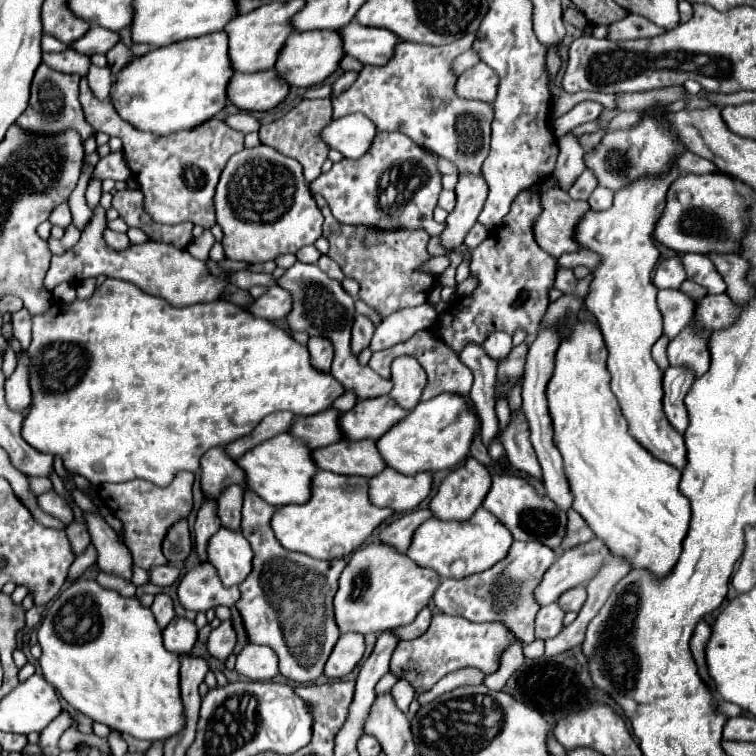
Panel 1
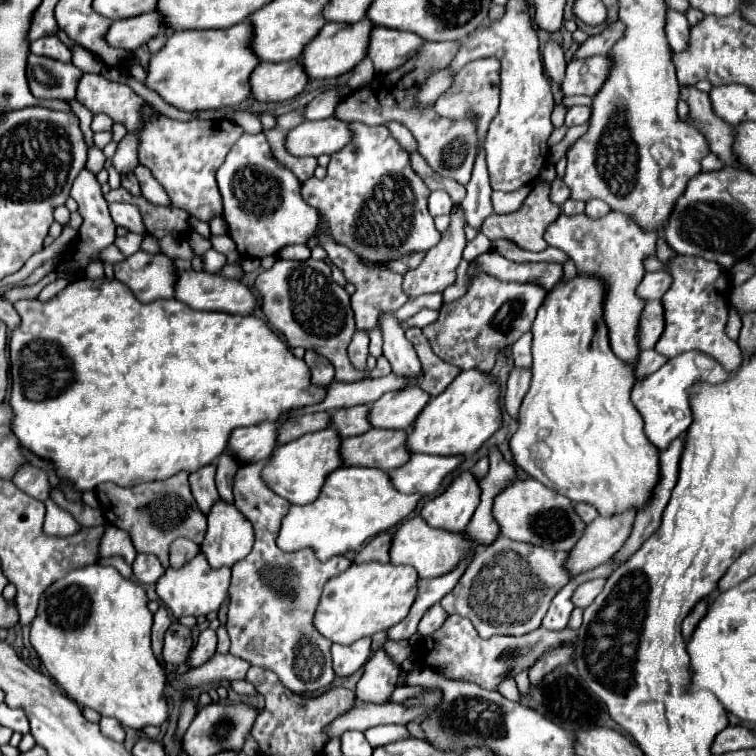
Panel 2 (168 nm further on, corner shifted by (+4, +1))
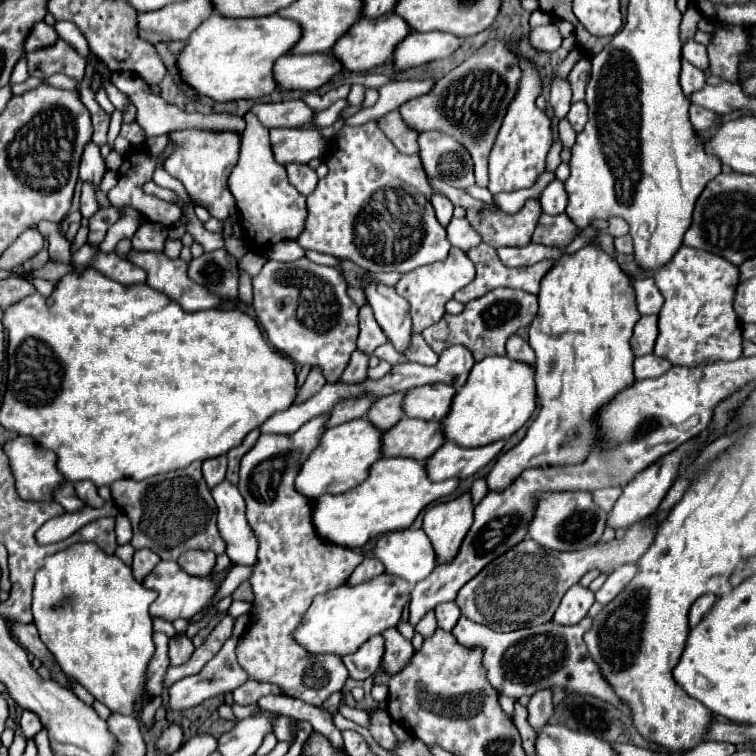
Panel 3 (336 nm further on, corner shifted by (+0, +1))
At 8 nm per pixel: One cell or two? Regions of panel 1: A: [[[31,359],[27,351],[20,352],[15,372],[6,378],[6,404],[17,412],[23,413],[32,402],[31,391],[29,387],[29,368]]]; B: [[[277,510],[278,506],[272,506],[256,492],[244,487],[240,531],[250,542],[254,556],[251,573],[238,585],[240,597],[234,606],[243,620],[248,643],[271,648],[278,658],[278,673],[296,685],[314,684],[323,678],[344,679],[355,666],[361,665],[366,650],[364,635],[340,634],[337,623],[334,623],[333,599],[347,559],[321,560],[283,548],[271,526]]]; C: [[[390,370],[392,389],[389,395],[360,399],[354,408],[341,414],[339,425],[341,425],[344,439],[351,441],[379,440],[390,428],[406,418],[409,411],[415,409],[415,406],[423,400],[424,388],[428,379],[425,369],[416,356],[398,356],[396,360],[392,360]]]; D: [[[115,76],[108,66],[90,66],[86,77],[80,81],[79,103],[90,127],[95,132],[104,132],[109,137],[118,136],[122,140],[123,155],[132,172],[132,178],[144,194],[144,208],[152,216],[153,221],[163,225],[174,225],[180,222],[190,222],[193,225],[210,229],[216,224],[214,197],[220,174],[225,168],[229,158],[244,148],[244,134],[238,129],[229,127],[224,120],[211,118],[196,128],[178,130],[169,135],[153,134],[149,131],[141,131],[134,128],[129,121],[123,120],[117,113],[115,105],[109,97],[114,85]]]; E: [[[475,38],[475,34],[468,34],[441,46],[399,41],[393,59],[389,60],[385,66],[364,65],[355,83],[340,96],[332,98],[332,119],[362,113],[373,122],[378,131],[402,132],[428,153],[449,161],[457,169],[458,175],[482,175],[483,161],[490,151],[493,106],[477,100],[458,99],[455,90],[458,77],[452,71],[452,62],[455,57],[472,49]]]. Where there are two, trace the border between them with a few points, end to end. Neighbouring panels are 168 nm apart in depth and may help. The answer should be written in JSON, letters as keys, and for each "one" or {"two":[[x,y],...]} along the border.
{"A":"one","B":{"two":[[340,634],[324,663],[324,677]]},"C":{"two":[[389,395],[402,407],[409,410]]},"D":{"two":[[86,77],[89,87],[97,98],[103,99],[108,97]]},"E":"one"}

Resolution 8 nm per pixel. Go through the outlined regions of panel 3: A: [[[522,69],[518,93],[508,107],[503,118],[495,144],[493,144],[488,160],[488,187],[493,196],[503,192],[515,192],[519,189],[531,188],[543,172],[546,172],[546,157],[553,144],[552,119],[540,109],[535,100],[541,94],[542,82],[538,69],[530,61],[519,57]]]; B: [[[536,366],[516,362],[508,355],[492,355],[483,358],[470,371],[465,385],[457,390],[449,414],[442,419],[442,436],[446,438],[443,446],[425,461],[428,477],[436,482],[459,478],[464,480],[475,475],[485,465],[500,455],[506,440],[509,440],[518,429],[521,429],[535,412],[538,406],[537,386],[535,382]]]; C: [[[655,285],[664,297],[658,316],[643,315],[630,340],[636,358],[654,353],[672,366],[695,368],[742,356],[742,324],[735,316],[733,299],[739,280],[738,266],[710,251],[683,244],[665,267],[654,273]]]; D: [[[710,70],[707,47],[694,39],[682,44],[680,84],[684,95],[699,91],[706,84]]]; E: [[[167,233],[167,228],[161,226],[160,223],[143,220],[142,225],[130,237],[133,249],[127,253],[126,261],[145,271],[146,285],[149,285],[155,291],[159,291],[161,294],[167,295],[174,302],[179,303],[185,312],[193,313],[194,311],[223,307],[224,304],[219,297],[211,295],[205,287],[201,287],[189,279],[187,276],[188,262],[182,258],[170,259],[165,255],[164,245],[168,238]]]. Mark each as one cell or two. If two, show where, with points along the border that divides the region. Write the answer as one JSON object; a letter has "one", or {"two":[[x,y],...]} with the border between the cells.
{"A":"one","B":{"two":[[506,439],[497,439],[475,447],[461,446],[453,441],[447,441]]},"C":{"two":[[658,316],[658,332],[654,341],[653,352]]},"D":{"two":[[682,58],[688,60],[706,75]]},"E":{"two":[[133,248],[148,250],[163,252]]}}

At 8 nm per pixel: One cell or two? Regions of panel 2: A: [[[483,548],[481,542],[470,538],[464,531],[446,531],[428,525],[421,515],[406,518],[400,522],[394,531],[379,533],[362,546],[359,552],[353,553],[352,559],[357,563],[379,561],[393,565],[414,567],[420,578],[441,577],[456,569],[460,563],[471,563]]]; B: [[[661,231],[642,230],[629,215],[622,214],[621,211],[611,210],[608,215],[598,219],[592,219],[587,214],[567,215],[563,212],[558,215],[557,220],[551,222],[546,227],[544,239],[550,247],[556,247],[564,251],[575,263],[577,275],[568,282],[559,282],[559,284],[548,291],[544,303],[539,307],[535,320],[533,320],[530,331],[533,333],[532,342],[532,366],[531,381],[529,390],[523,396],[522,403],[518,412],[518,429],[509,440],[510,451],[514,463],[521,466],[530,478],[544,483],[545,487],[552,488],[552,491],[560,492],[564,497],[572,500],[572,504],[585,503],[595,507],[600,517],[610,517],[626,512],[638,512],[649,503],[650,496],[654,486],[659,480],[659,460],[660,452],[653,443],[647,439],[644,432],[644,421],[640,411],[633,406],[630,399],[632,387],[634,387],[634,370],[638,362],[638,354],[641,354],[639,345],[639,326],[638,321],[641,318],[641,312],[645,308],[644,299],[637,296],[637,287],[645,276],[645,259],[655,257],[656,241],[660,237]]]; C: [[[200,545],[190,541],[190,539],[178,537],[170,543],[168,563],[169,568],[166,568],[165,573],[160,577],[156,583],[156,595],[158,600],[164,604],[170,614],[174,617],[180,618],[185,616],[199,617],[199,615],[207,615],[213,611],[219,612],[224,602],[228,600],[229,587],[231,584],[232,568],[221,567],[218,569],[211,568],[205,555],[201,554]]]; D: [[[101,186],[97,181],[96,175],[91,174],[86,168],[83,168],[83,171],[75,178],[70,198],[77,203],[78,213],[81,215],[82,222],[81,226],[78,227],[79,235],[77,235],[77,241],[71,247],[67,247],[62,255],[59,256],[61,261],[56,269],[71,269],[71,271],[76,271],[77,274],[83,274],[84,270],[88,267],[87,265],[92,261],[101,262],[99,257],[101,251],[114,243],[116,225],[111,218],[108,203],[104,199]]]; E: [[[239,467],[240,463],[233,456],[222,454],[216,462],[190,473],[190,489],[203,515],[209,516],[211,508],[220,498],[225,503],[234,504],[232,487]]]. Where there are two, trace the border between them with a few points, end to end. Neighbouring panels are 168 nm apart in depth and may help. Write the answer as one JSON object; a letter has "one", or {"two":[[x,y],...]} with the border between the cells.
{"A":{"two":[[393,531],[389,549],[390,561]]},"B":{"two":[[578,274],[594,276],[600,281],[604,288],[602,315],[610,349],[633,370]]},"C":{"two":[[199,551],[180,567],[170,567]]},"D":"one","E":{"two":[[216,462],[214,481],[219,498]]}}

